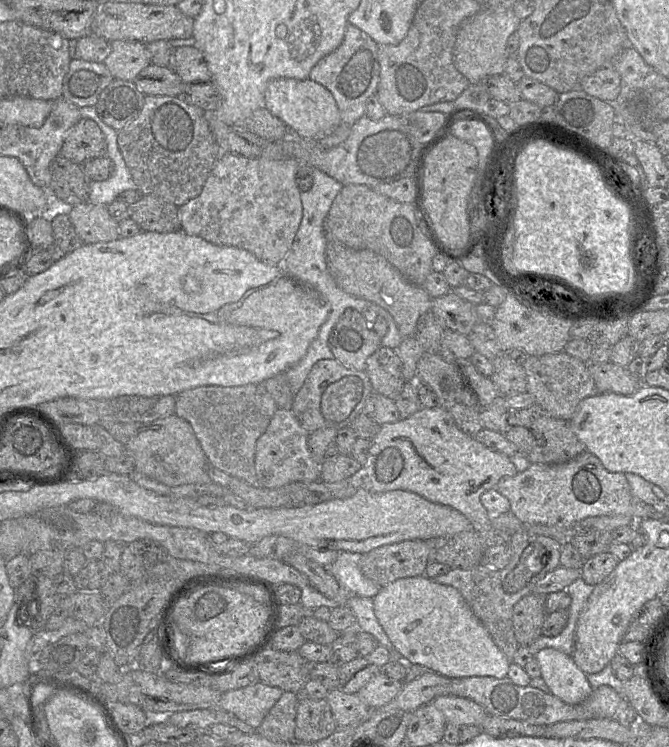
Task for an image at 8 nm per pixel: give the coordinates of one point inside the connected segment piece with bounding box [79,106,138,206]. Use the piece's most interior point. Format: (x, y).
(104, 192)

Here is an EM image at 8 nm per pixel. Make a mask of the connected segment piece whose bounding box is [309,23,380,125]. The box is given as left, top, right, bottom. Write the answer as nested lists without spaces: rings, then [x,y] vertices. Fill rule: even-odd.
[[[348,23],[341,45],[315,64],[309,79],[332,93],[340,112],[340,125],[353,125],[365,115],[367,99],[377,92],[380,79],[377,43],[367,33]]]

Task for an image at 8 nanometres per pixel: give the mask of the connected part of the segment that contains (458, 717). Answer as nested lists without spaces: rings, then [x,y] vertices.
[[[438,696],[431,702],[440,710],[448,724],[456,726],[477,725],[487,716],[481,705],[471,699],[458,696]]]

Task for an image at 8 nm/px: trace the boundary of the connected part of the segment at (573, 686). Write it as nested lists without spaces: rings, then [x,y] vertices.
[[[544,648],[535,654],[541,677],[550,693],[563,702],[577,705],[592,694],[586,674],[579,669],[570,655],[553,648]]]

